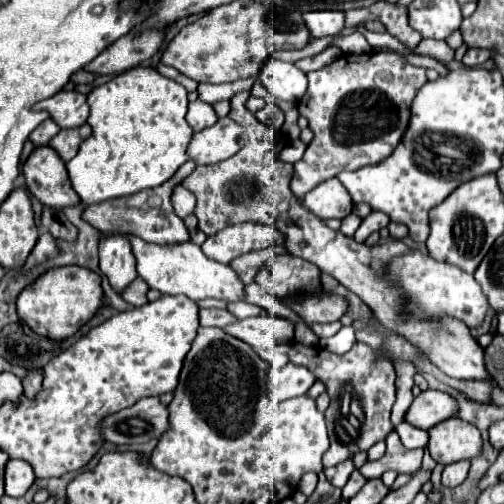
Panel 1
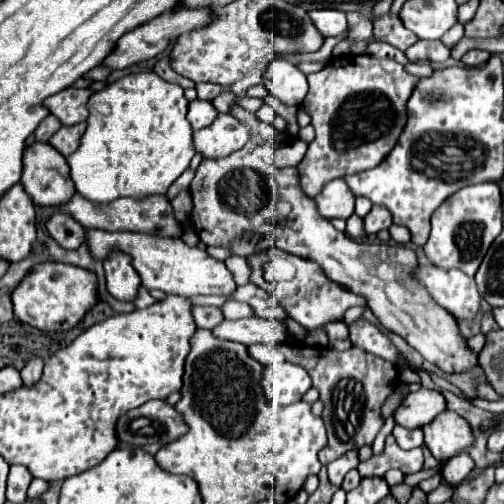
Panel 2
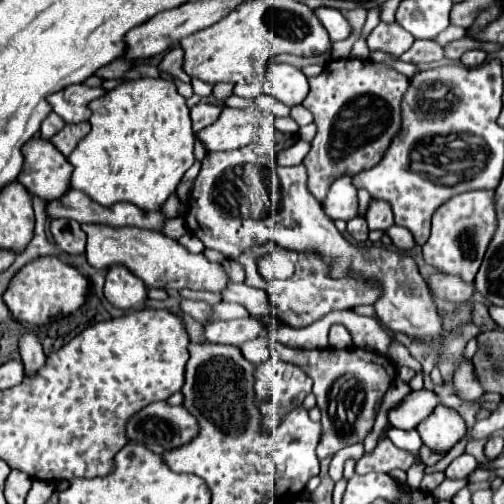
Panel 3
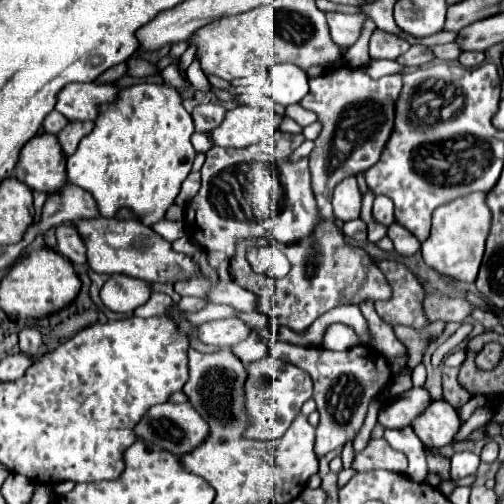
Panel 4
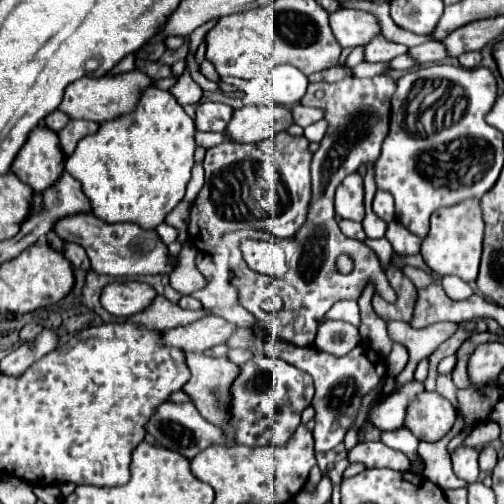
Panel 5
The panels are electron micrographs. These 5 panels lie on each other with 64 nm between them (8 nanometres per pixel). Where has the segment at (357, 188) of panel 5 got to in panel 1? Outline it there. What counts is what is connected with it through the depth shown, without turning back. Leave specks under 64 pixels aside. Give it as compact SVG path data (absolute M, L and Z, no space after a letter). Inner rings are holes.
M338 178L318 184L316 188L312 188L312 192L306 192L298 200L320 220L328 220L328 218L342 220L352 212L350 194L346 192L346 188L340 184Z

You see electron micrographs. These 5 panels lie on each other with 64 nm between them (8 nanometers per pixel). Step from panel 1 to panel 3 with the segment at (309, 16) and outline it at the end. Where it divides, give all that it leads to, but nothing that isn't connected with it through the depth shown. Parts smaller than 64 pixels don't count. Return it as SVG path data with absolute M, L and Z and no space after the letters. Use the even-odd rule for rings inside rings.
M320 8L314 12L320 20L320 24L328 30L328 36L332 42L336 40L344 40L350 36L350 24L348 20L342 16L340 10L334 10L334 8Z

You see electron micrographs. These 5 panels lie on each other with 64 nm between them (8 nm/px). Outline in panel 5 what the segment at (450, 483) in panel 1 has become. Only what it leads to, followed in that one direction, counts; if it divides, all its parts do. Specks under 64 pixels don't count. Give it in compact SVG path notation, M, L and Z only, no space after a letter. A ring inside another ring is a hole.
M460 446L452 452L452 466L454 474L466 482L476 482L478 478L478 452L468 446Z

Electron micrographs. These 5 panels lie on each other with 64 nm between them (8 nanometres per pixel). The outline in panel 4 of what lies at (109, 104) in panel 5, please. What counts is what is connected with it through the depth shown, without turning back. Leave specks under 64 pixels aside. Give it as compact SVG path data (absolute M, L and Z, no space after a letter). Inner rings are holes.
M94 82L68 84L56 96L58 98L56 110L70 122L96 120L98 106L110 102L114 98L114 90L116 88L112 84L94 84Z

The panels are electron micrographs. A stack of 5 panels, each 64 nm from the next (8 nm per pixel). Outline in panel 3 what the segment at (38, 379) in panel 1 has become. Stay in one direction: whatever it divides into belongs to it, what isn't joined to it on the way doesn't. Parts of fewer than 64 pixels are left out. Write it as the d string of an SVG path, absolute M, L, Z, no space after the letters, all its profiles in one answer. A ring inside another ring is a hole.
M24 334L20 338L20 356L22 356L26 376L34 376L46 362L42 346L34 334Z

